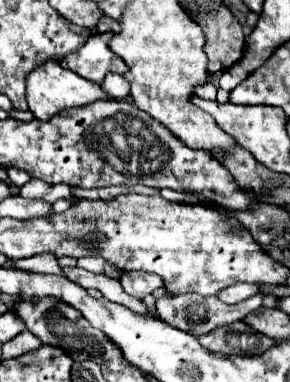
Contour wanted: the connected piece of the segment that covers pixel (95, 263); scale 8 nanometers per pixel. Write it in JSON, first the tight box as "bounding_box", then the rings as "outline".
{"bounding_box":[77,257,105,273],"outline":[[[83,257],[83,259],[77,261],[79,267],[87,269],[87,271],[91,271],[91,273],[101,273],[101,271],[103,271],[103,263],[105,263],[105,261],[103,261],[101,257]]]}

